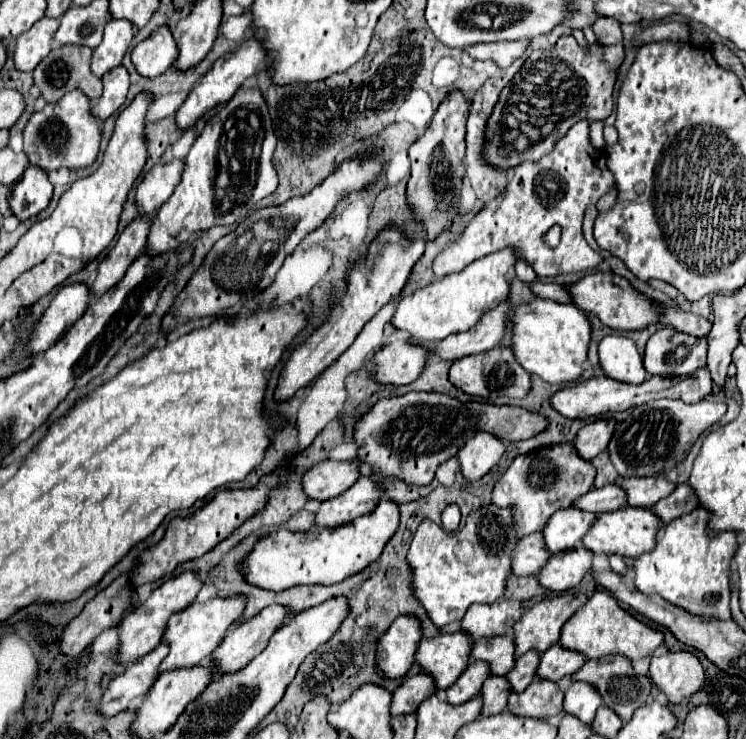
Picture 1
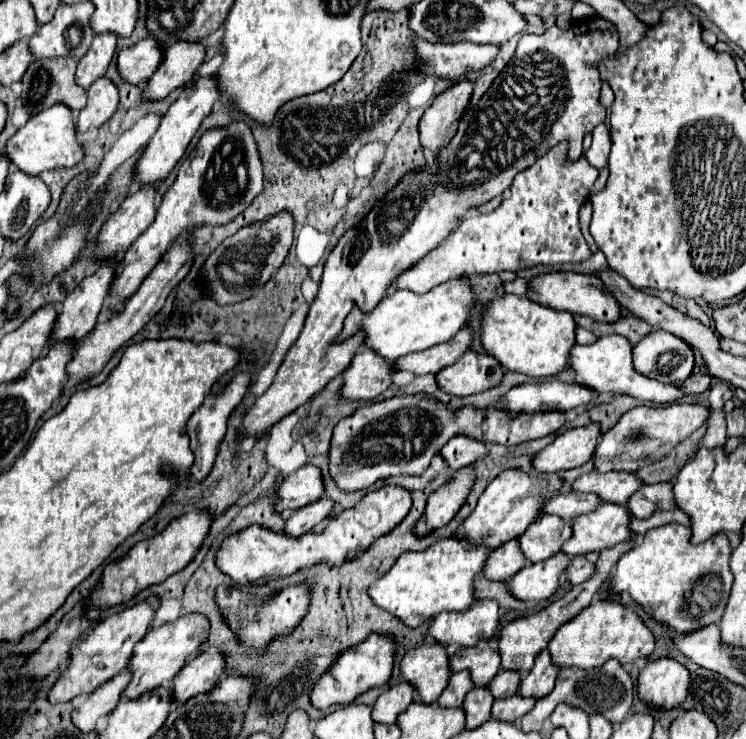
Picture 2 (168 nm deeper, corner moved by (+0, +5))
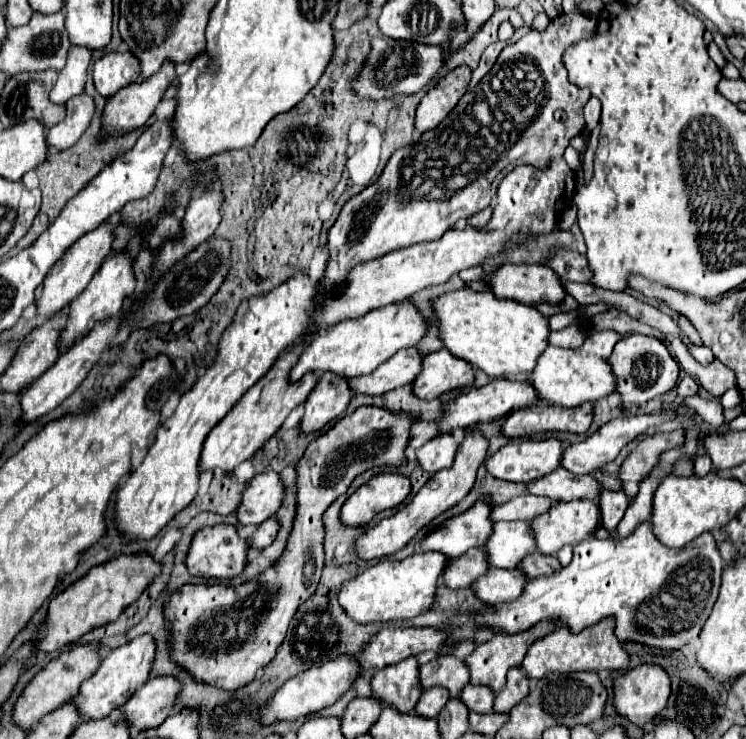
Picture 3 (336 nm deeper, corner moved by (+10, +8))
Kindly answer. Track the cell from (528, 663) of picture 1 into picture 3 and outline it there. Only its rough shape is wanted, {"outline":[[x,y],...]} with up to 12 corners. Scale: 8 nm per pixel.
{"outline":[[465,685],[469,711],[491,713],[495,693],[489,685]]}

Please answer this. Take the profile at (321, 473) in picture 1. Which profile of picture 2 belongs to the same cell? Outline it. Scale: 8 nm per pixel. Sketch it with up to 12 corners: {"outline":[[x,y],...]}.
{"outline":[[315,466],[297,468],[275,494],[275,512],[299,510],[321,498]]}

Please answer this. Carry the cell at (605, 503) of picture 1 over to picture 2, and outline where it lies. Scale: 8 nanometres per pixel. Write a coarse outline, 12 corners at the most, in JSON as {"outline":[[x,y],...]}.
{"outline":[[581,492],[557,494],[541,514],[563,520],[595,510],[599,498]]}

